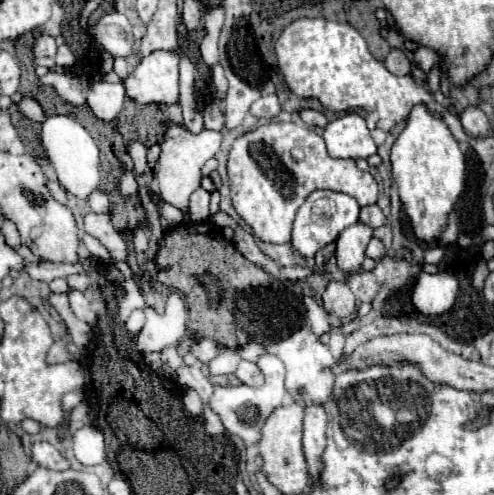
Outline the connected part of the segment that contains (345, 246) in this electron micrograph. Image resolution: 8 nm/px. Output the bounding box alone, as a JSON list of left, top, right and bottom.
[336,221,374,273]

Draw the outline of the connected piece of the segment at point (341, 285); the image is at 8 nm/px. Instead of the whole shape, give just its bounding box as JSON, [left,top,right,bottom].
[322,281,356,319]

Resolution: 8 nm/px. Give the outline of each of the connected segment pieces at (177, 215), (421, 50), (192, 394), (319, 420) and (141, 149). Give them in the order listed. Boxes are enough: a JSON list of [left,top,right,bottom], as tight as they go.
[[160,203,184,227],[414,45,440,71],[184,391,204,415],[304,403,326,477],[126,141,148,175]]

